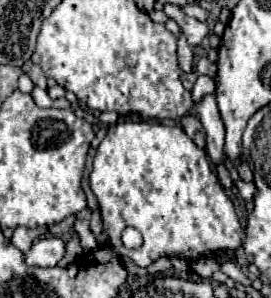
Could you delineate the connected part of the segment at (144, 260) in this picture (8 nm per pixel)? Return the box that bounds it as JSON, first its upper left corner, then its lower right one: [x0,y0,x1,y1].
[90,121,242,267]

